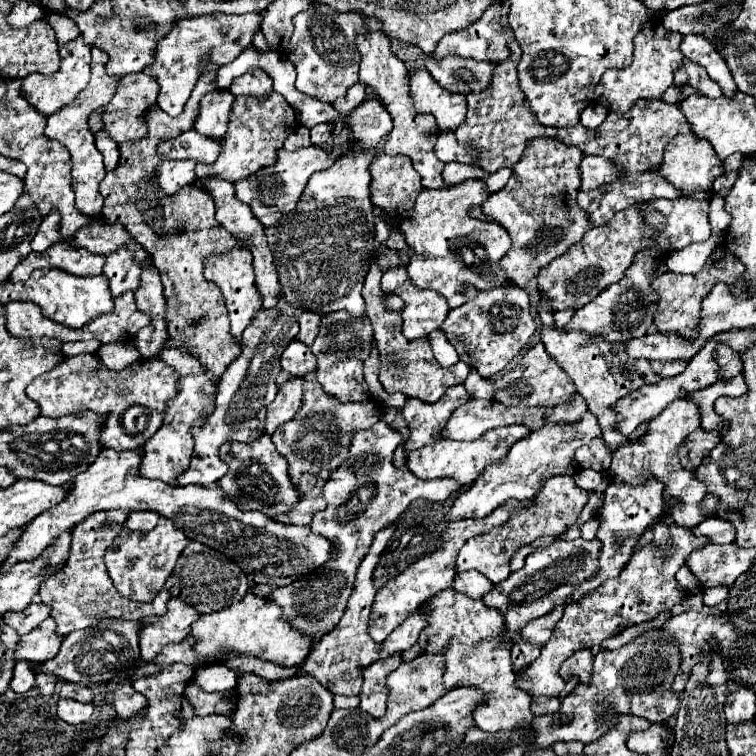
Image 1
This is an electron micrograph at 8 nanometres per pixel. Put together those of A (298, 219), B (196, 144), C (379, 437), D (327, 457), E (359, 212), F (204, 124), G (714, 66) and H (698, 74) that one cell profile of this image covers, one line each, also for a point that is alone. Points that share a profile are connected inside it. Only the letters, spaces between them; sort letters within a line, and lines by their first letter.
A E
B
C
D
F
G
H

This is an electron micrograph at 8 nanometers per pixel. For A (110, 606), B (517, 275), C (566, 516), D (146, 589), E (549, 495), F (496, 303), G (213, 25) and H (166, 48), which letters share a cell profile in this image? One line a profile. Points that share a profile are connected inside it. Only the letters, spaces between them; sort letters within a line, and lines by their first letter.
A
B
C E
D
F
G H

